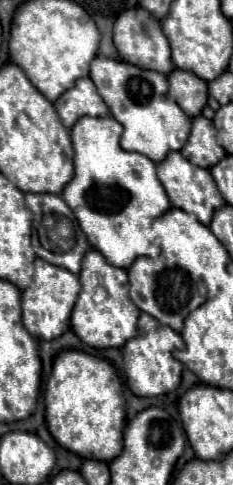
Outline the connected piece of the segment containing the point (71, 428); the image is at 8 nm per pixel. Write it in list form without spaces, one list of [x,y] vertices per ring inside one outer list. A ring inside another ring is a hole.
[[[63,350],[53,362],[44,397],[49,432],[63,448],[83,458],[107,462],[119,456],[119,448],[123,448],[125,398],[121,378],[107,360],[81,350]]]

